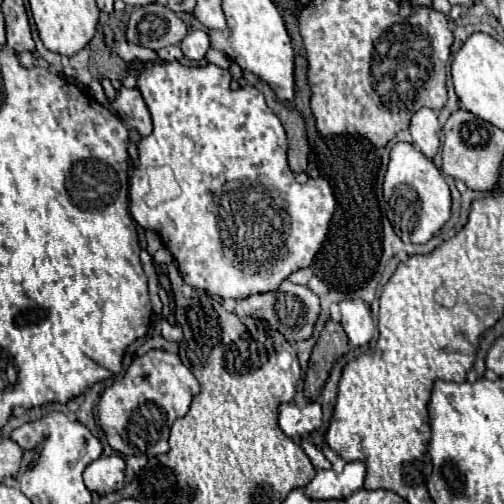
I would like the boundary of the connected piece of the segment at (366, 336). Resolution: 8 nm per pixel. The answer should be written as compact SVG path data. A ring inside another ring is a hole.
M340 302L342 312L342 328L350 338L350 344L364 346L374 336L374 322L370 310L364 302Z

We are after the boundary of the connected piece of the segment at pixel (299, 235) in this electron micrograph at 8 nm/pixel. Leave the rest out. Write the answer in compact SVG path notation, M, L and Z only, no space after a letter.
M156 62L156 64L146 66L146 70L138 76L138 90L142 92L144 102L152 114L154 130L150 136L144 136L138 144L138 164L130 178L130 214L142 228L150 228L160 234L164 246L178 260L178 268L180 268L186 284L190 284L196 290L206 290L212 296L242 300L252 294L272 292L292 272L312 266L314 256L318 254L318 250L322 248L322 242L326 240L330 220L332 220L332 214L336 208L336 198L334 198L334 190L326 178L316 178L316 180L310 180L308 184L298 184L294 180L294 172L290 170L290 166L286 162L286 152L288 152L286 132L284 132L278 116L266 106L264 94L258 92L250 84L246 84L238 90L230 90L230 80L232 80L230 72L224 68L218 68L214 64L182 66L180 62Z

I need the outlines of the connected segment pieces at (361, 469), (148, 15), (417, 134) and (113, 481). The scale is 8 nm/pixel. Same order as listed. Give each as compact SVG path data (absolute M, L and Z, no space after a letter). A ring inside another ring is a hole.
M346 462L342 472L320 470L314 480L304 488L304 492L314 500L338 500L348 498L352 492L364 486L366 466L364 462Z
M146 4L132 12L126 34L130 44L160 50L180 44L188 34L188 26L166 6Z
M426 108L418 110L410 122L410 134L414 138L414 146L432 160L440 148L440 124L436 112Z
M118 454L100 456L84 470L84 484L100 496L124 488L124 460Z

